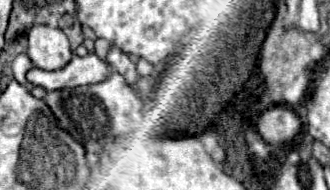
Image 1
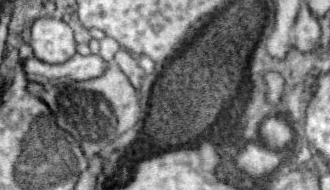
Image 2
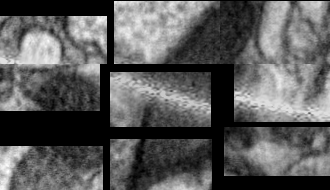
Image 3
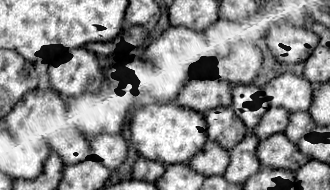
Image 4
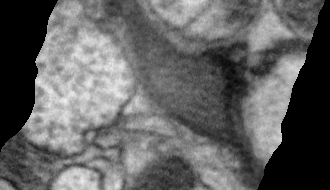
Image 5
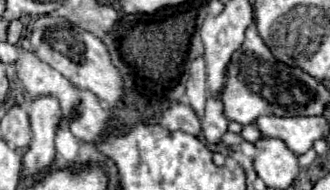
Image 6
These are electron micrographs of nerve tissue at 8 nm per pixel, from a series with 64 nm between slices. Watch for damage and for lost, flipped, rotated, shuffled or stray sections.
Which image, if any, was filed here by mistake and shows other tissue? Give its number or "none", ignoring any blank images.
4

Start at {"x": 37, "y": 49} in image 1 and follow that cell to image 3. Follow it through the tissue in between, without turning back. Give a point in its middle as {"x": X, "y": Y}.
{"x": 41, "y": 55}

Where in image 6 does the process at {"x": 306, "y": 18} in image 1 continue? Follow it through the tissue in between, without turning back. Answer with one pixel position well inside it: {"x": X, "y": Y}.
{"x": 13, "y": 128}

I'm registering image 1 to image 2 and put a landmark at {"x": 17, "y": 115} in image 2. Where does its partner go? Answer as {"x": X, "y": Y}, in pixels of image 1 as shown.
{"x": 13, "y": 120}

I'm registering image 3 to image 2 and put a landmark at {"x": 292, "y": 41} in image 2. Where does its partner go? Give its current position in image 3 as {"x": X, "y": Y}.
{"x": 284, "y": 39}

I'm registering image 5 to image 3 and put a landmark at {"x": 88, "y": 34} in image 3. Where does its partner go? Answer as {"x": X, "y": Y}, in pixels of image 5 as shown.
{"x": 75, "y": 136}

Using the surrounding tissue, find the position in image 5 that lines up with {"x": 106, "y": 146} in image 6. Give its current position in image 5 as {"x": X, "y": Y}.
{"x": 129, "y": 26}

